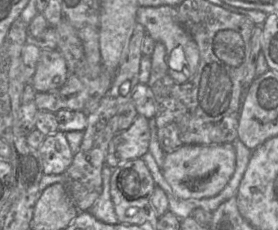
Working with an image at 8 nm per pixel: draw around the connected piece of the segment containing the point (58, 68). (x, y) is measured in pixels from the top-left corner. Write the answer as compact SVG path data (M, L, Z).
M42 50L36 71L29 85L36 92L50 92L61 88L68 76L64 56L56 50Z

